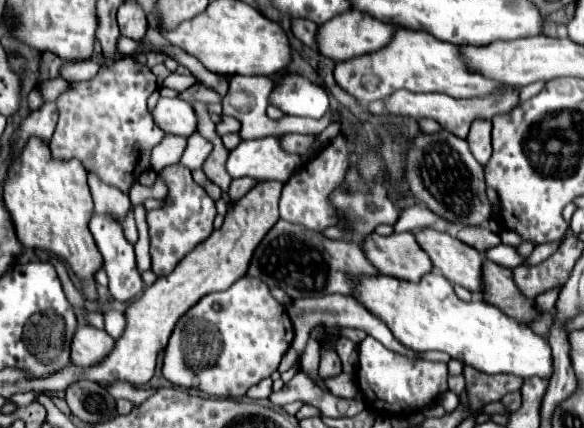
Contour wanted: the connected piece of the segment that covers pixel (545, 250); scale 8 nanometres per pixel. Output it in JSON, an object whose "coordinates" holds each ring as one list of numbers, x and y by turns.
{"coordinates":[[553,242,553,244,541,244,541,246,537,246,537,248,531,252,531,256,523,260,523,266,535,266,537,262,543,262,545,258,549,258,549,256,557,250,557,246,559,246,559,242]]}

